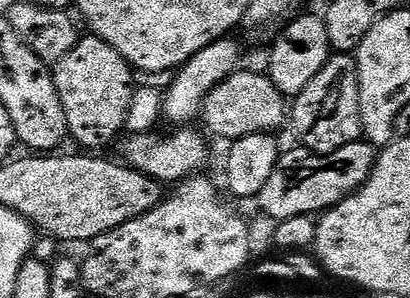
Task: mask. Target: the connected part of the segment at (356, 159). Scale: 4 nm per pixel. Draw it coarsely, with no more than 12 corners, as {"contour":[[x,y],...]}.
{"contour":[[369,142],[283,151],[256,198],[271,221],[336,207],[370,177]]}

